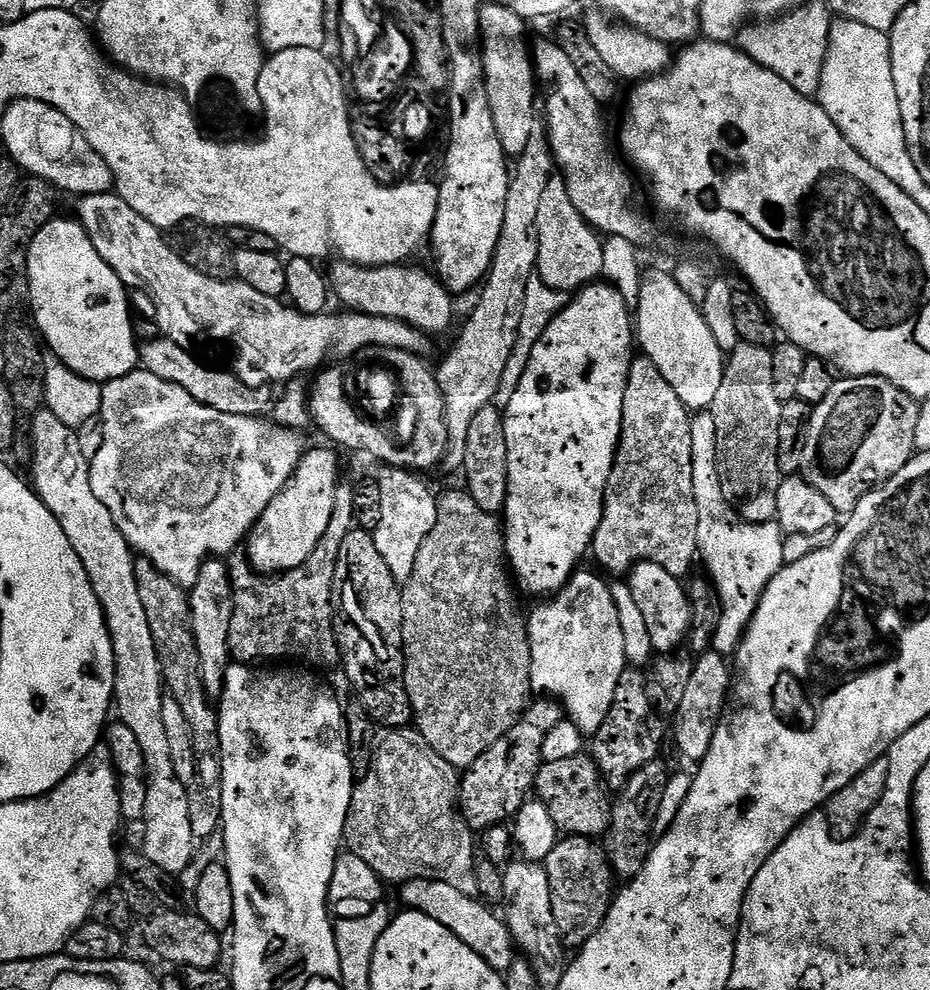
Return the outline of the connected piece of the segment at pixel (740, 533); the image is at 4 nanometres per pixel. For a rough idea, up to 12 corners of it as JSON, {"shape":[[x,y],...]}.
{"shape":[[711,411],[691,424],[696,549],[735,655],[785,564],[776,521],[725,500]]}

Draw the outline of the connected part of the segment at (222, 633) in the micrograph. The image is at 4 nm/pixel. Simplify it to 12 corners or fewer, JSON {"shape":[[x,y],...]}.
{"shape":[[212,558],[190,590],[192,629],[209,697],[230,663],[232,579]]}

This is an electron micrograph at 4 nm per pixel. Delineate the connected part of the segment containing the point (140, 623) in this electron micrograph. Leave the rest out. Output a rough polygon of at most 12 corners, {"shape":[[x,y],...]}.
{"shape":[[32,420],[31,483],[102,606],[114,712],[146,754],[142,851],[198,851],[162,723],[137,557],[90,484],[77,429]]}

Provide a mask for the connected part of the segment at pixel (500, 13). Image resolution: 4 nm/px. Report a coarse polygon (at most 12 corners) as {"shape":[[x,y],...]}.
{"shape":[[481,3],[490,118],[509,158],[538,126],[526,21]]}

